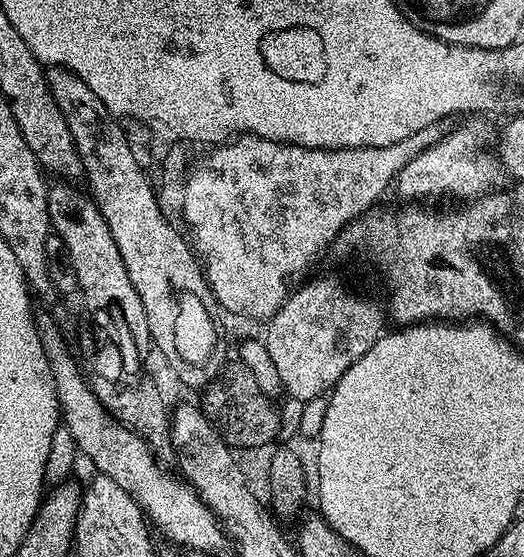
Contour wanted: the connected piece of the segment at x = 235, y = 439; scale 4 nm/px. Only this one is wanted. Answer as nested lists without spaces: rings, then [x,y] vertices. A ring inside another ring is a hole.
[[[247,369],[230,370],[203,391],[204,415],[212,421],[224,441],[233,448],[241,446],[244,450],[252,450],[255,446],[264,446],[267,442],[274,441],[280,434],[280,414],[272,403],[275,401],[269,394],[262,392],[262,388],[258,388],[258,380],[254,380],[254,376]]]

